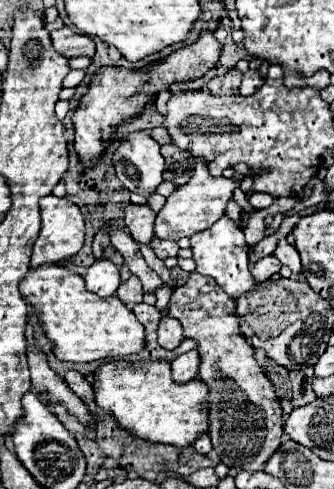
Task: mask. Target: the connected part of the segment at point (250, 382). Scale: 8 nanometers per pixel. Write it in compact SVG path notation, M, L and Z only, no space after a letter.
M192 272L186 286L176 288L170 316L180 320L184 336L198 342L202 356L200 380L210 388L210 438L216 454L228 468L264 470L270 456L282 446L282 408L274 384L254 358L254 348L238 330L236 302L214 280Z

